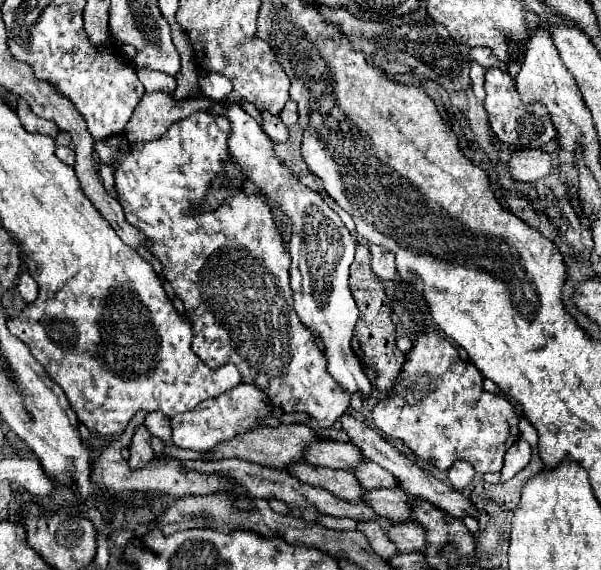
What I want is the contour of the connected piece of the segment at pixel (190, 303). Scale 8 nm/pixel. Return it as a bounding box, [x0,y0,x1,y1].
[109,113,351,429]

